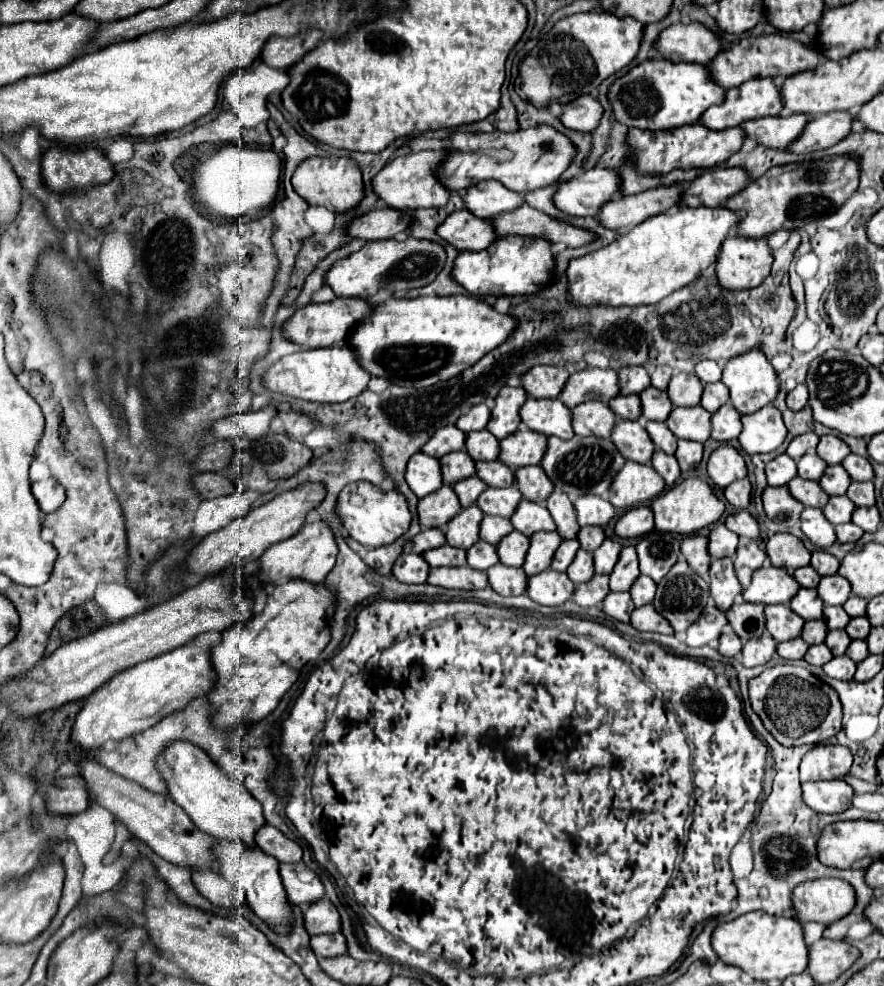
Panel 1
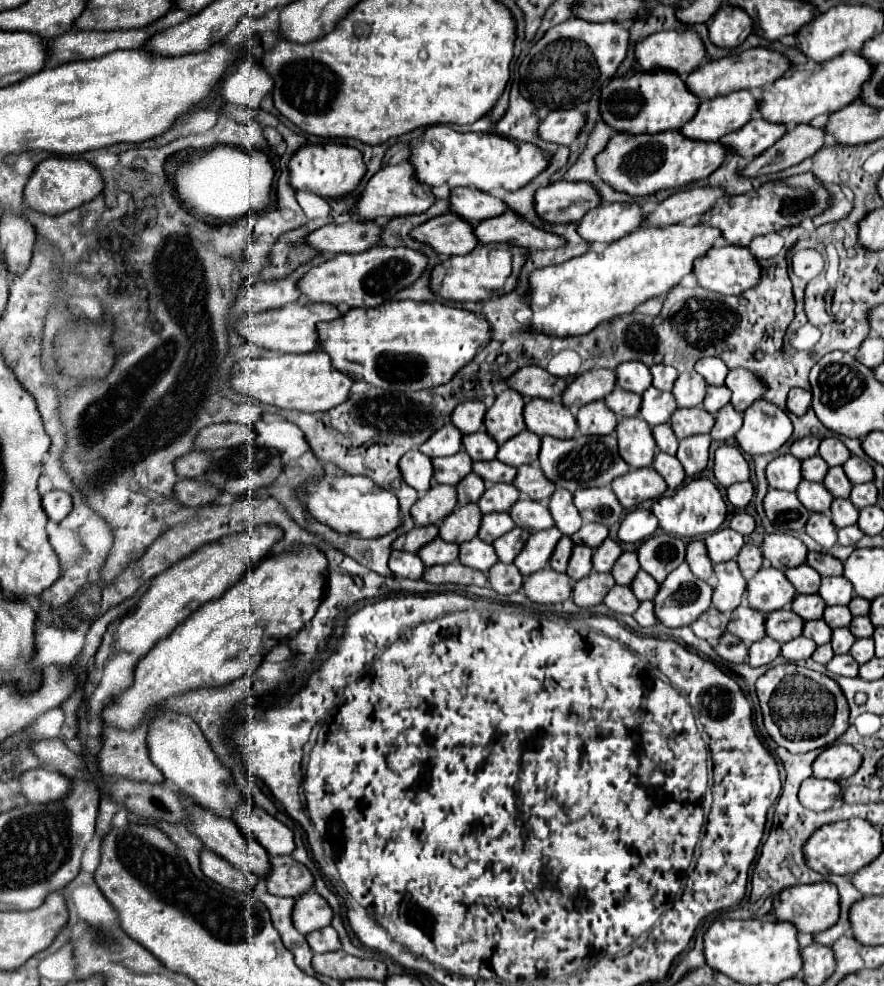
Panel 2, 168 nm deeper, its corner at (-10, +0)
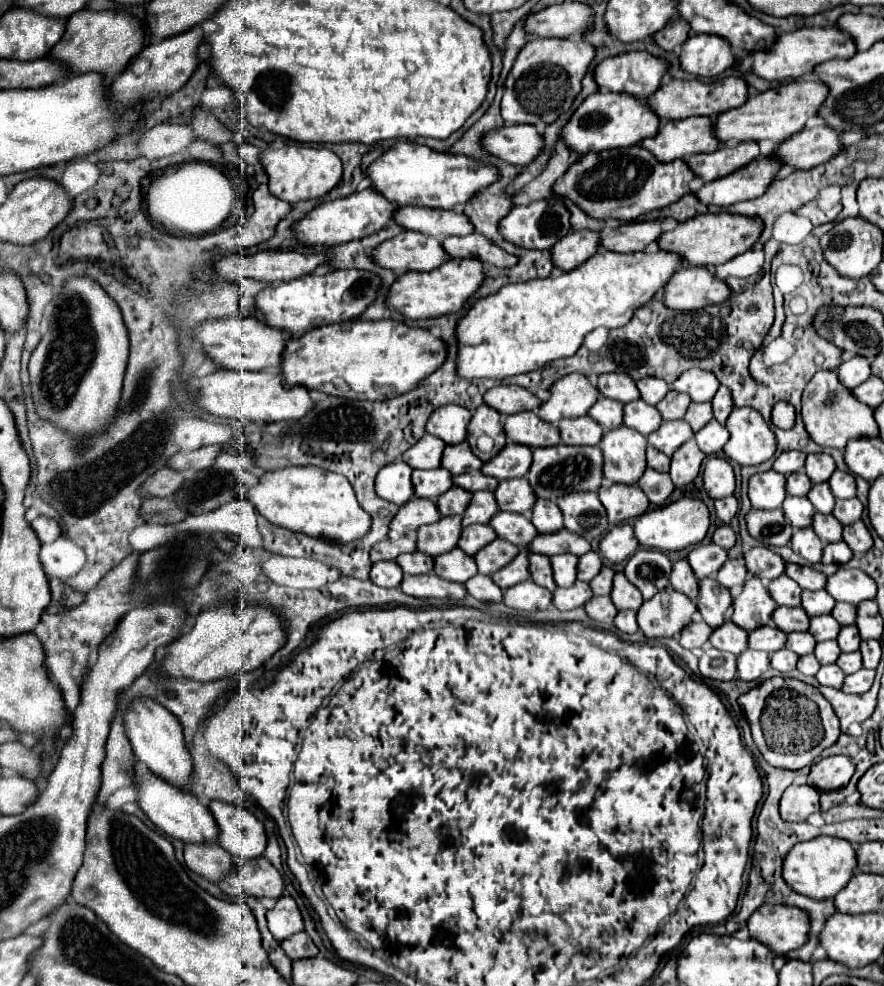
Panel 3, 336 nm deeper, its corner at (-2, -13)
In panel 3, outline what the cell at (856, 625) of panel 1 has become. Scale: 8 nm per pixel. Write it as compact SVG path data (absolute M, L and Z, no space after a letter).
M855 625L841 627L841 631L839 631L839 637L837 637L837 643L839 643L841 651L845 651L845 653L857 651L857 649L859 649L859 643L861 643L859 629L857 629Z

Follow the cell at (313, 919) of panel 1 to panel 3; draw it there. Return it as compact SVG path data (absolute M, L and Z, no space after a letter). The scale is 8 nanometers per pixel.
M281 895L275 901L275 907L267 911L269 931L277 941L287 939L287 935L295 935L295 931L303 931L303 917L289 895Z

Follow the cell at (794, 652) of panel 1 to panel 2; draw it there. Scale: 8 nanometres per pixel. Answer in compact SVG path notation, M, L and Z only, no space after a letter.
M799 636L787 644L781 646L781 654L789 660L789 662L799 662L799 660L805 660L805 658L811 658L811 654L815 652L817 644L811 642L809 638L805 636Z

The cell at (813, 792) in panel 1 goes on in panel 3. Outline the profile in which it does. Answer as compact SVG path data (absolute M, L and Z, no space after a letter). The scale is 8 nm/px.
M789 785L779 801L779 813L785 821L795 823L795 821L805 821L811 813L819 811L819 791L811 785Z

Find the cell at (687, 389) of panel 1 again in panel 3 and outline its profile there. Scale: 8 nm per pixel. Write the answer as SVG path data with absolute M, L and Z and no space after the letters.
M671 389L665 395L665 399L657 405L657 409L659 409L659 413L661 413L661 417L665 421L669 421L669 419L683 419L689 403L691 403L691 399L687 399L687 395L677 393L677 391Z

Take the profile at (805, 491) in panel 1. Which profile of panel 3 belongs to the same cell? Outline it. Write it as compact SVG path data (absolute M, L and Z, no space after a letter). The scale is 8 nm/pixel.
M785 497L783 513L787 515L787 519L791 521L793 527L803 529L803 527L811 525L815 507L811 507L811 501L807 497Z

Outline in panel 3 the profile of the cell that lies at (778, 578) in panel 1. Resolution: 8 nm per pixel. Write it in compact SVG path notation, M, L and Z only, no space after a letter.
M751 577L745 581L741 595L733 599L733 623L745 631L773 625L771 613L775 607L777 605L765 585L759 579Z

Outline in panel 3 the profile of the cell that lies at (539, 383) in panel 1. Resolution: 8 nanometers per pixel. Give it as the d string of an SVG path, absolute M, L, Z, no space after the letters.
M501 385L501 387L489 389L483 395L483 403L499 411L503 417L519 411L537 411L541 405L541 401L533 393L517 385Z

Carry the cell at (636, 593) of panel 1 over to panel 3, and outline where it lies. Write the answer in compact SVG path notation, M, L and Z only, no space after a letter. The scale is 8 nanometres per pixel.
M617 571L613 577L611 601L619 611L621 609L639 609L643 603L643 597L639 595L639 589L633 583L629 583L621 571Z

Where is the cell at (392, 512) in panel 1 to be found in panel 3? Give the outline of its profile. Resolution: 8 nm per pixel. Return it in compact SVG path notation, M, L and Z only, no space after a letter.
M281 467L265 471L255 487L237 485L237 495L249 501L269 523L321 539L349 543L367 533L371 517L359 507L353 487L343 475L319 467Z

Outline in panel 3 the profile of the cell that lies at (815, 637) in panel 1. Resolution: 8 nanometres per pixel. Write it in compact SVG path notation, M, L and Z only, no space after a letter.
M789 633L785 647L795 651L797 655L807 655L807 653L813 653L815 643L817 641L815 641L815 637L811 633Z

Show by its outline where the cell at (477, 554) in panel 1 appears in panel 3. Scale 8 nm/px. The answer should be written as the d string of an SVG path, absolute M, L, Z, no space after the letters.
M455 547L455 549L435 557L433 571L435 571L435 575L439 575L443 579L449 579L455 583L465 583L467 579L477 575L477 565L471 555L459 551L459 547Z

